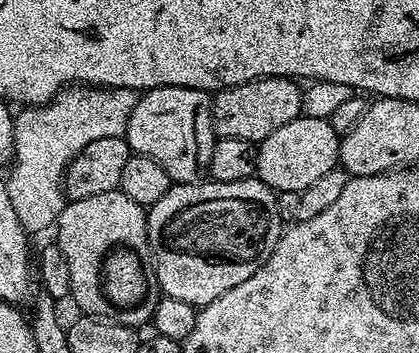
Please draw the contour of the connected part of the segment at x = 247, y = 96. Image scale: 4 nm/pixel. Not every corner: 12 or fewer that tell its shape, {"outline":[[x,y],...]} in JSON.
{"outline":[[294,79],[214,96],[214,134],[257,145],[303,109]]}

